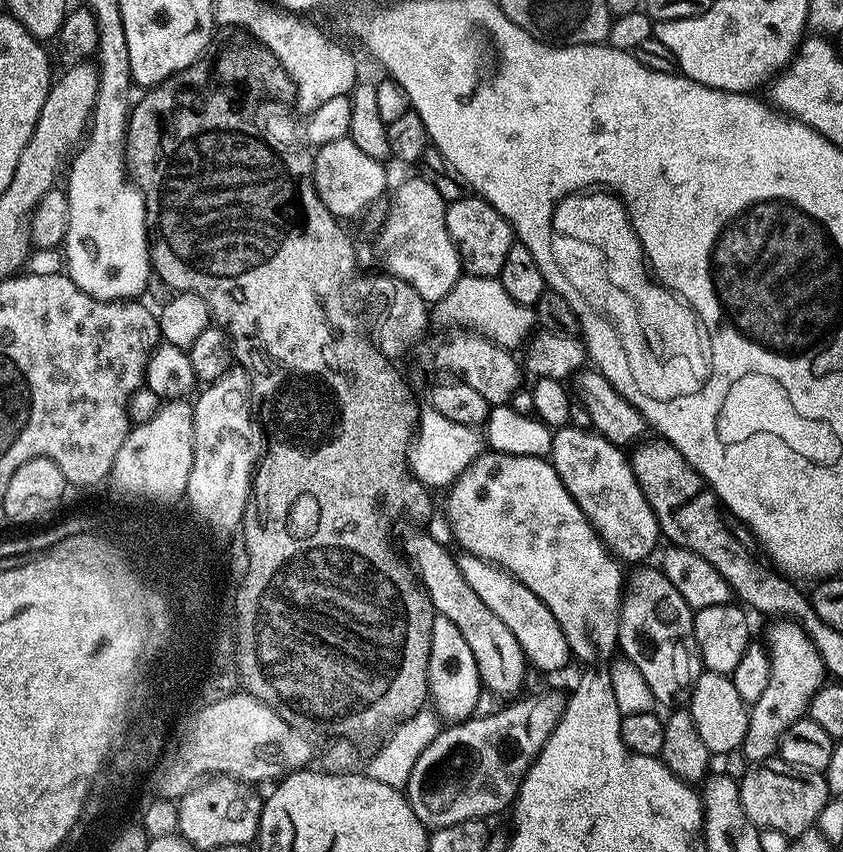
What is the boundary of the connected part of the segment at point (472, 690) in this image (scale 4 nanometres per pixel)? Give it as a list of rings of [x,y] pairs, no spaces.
[[[437,615],[432,631],[430,662],[428,663],[428,694],[431,707],[436,707],[437,714],[442,719],[448,720],[444,722],[463,722],[477,711],[475,708],[476,703],[480,700],[480,692],[482,693],[482,685],[476,659],[470,650],[470,646],[466,646],[466,638],[462,638],[462,630],[458,626],[454,626],[454,622],[450,622],[450,618]]]

